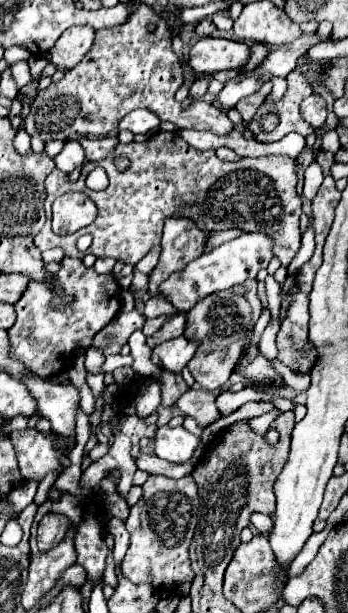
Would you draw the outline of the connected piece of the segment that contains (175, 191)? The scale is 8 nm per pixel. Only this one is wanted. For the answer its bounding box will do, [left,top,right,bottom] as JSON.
[36,132,302,266]

